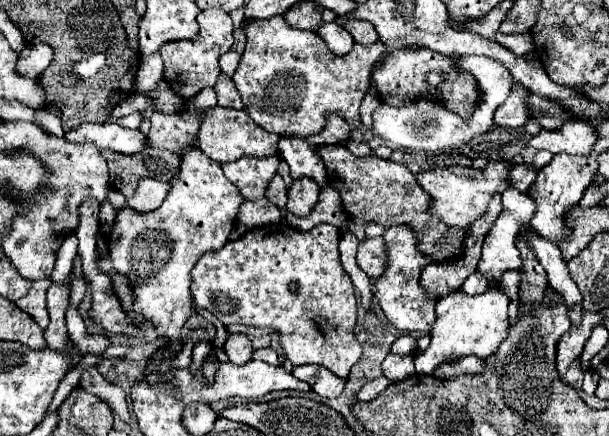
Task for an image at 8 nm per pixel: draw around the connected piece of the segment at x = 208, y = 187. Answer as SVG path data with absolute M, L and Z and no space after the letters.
M192 148L184 154L182 164L180 164L180 174L174 178L172 190L168 192L162 206L144 216L136 216L136 212L130 208L118 210L116 224L112 232L106 236L114 268L120 274L128 276L132 282L134 296L136 296L134 310L140 312L146 320L150 320L158 332L166 334L170 338L170 346L176 352L180 352L182 348L182 340L180 340L182 326L190 318L190 310L194 306L192 294L190 294L190 268L196 264L196 260L204 252L220 250L224 242L228 242L228 234L234 228L236 212L242 202L244 202L242 194L224 176L220 164L210 162L208 156L204 156L204 152L200 152L198 148Z

